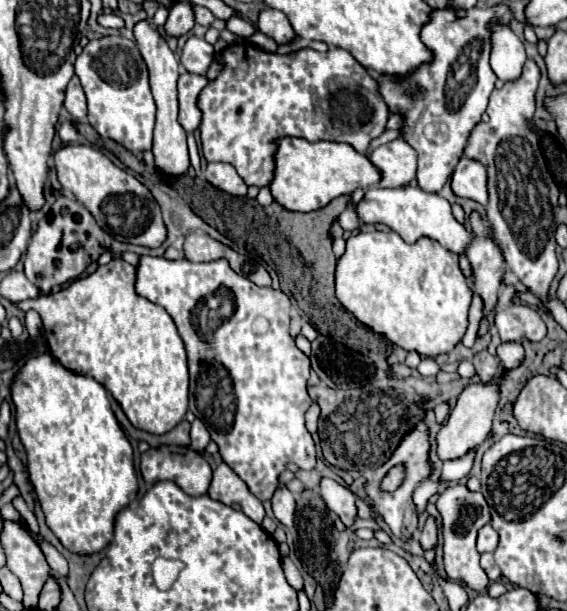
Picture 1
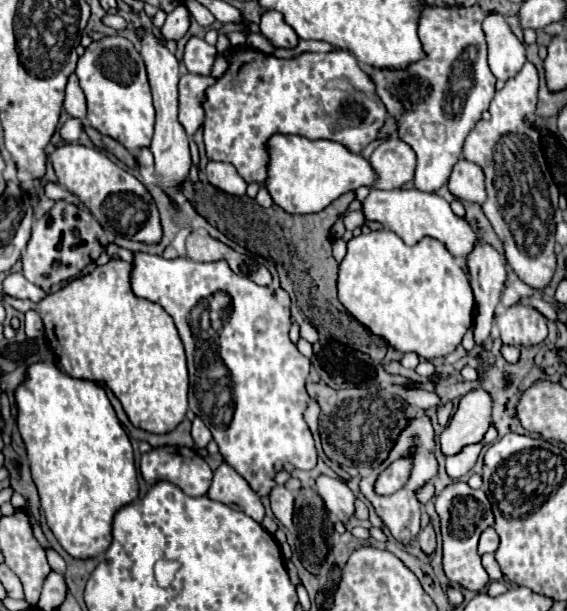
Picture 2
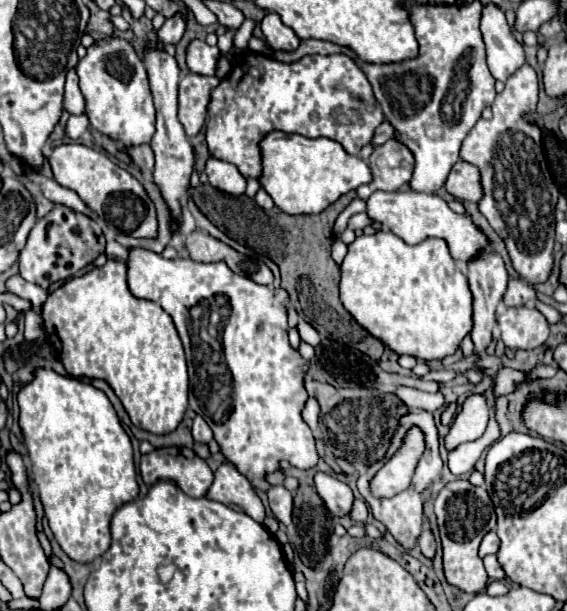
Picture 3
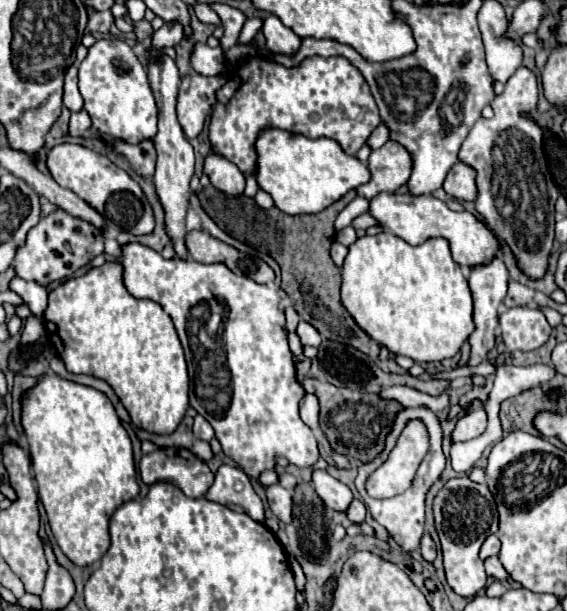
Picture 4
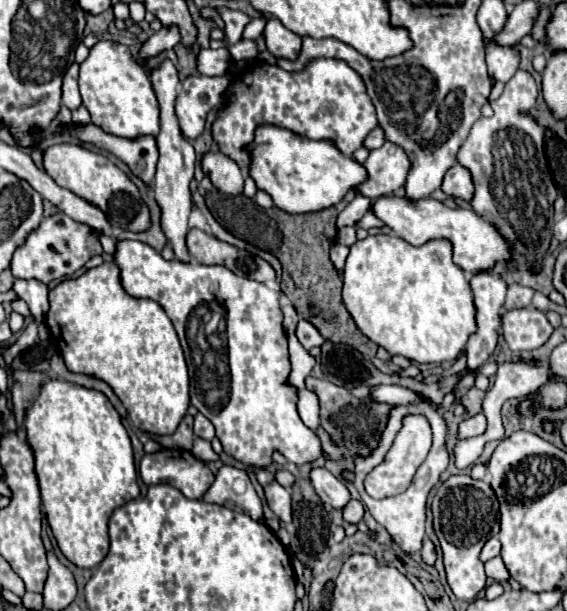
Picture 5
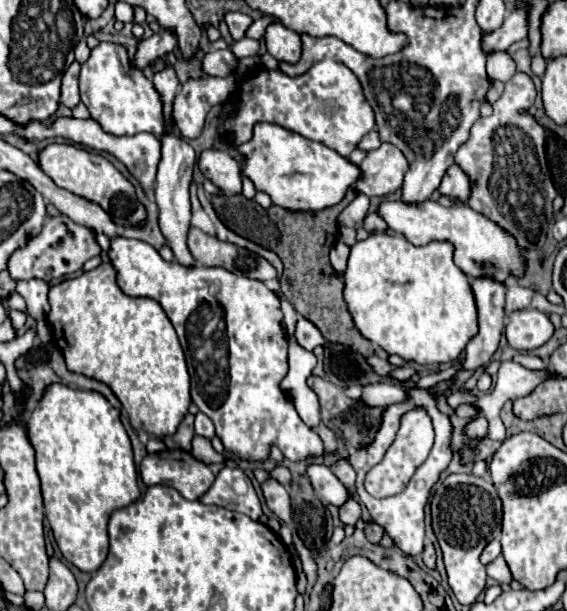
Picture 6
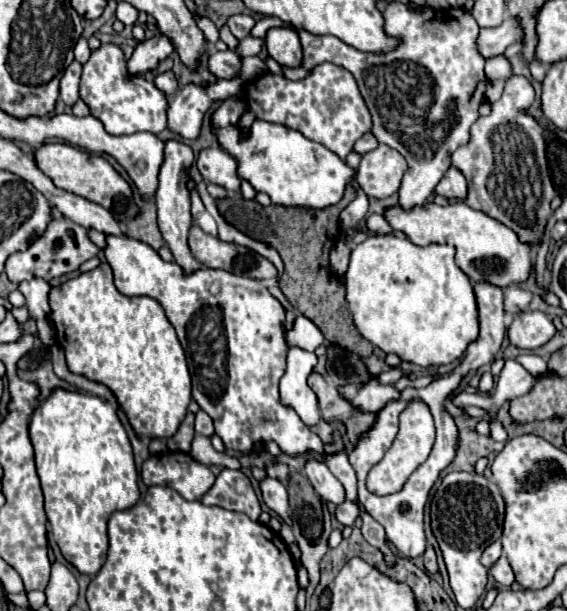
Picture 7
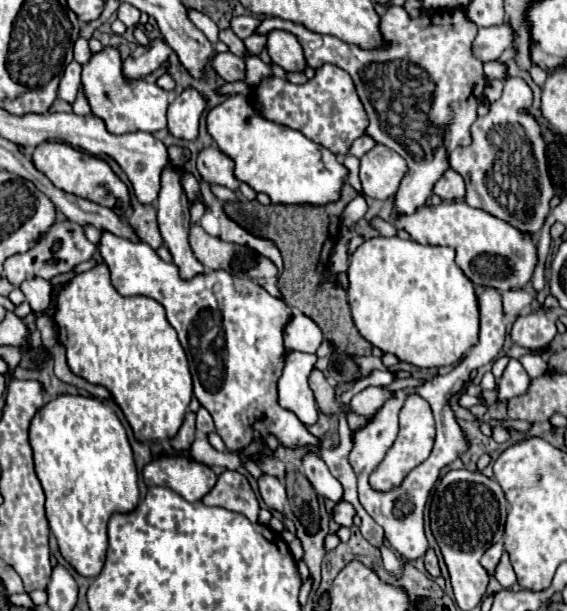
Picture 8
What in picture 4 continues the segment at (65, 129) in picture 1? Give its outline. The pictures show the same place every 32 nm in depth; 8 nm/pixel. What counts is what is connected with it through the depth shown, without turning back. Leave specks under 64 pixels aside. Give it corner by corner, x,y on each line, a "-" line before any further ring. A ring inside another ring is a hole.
82,110
82,112
70,116
68,134
70,134
70,136
82,136
90,126
92,126
92,124
90,124
90,116
88,116
86,110

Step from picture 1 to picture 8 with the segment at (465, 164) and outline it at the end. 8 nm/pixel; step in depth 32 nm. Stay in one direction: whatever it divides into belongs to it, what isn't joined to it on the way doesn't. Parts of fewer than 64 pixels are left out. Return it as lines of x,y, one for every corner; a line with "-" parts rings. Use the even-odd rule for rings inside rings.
448,168
434,186
434,194
438,194
442,200
462,200
464,192
464,178
452,168

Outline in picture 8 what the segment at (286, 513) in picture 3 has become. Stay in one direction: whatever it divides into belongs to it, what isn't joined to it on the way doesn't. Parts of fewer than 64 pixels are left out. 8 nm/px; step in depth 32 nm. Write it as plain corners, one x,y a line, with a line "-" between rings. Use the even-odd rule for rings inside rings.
262,476
258,478
258,488
262,494
262,500
266,502
266,506
270,510
276,512
284,512
284,504
286,504
286,488
280,480
272,478
272,476

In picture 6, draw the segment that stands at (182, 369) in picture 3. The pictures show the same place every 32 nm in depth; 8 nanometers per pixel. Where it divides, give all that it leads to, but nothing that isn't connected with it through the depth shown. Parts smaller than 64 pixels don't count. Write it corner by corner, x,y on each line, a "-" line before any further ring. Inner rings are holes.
110,262
50,288
50,306
48,324
52,328
52,340
64,354
68,370
108,384
136,430
144,430
158,438
174,434
190,406
190,375
176,330
162,306
150,298
126,296
116,284
116,270

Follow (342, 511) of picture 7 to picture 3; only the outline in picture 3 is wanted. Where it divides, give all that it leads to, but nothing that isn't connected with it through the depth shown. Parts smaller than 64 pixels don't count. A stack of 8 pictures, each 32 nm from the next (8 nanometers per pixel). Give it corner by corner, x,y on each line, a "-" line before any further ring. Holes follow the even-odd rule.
354,500
354,508
350,512
350,518
356,522
366,522
368,518
368,506
364,500

